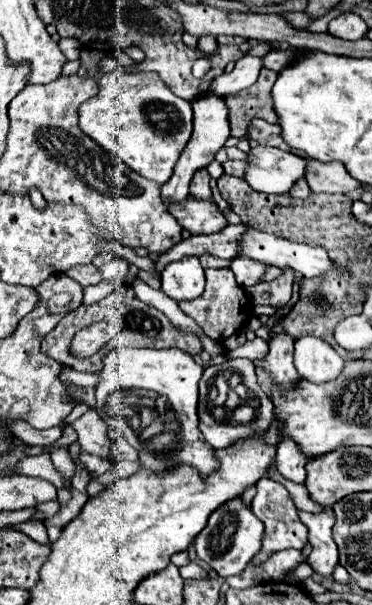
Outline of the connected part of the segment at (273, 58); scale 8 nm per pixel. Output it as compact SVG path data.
M271 50L267 56L261 58L263 60L263 68L279 72L287 62L291 62L293 54L295 54L295 50L287 50L287 52L283 52L283 50Z

